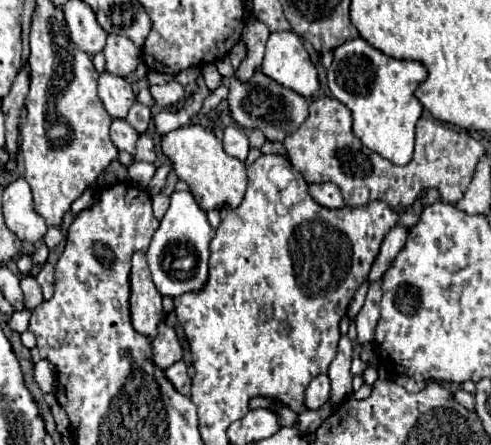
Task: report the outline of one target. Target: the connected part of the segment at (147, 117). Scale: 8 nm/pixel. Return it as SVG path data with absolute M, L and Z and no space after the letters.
M133 103L133 107L127 113L127 123L137 131L137 133L145 133L147 125L151 121L151 111L149 107L141 105L141 103Z

